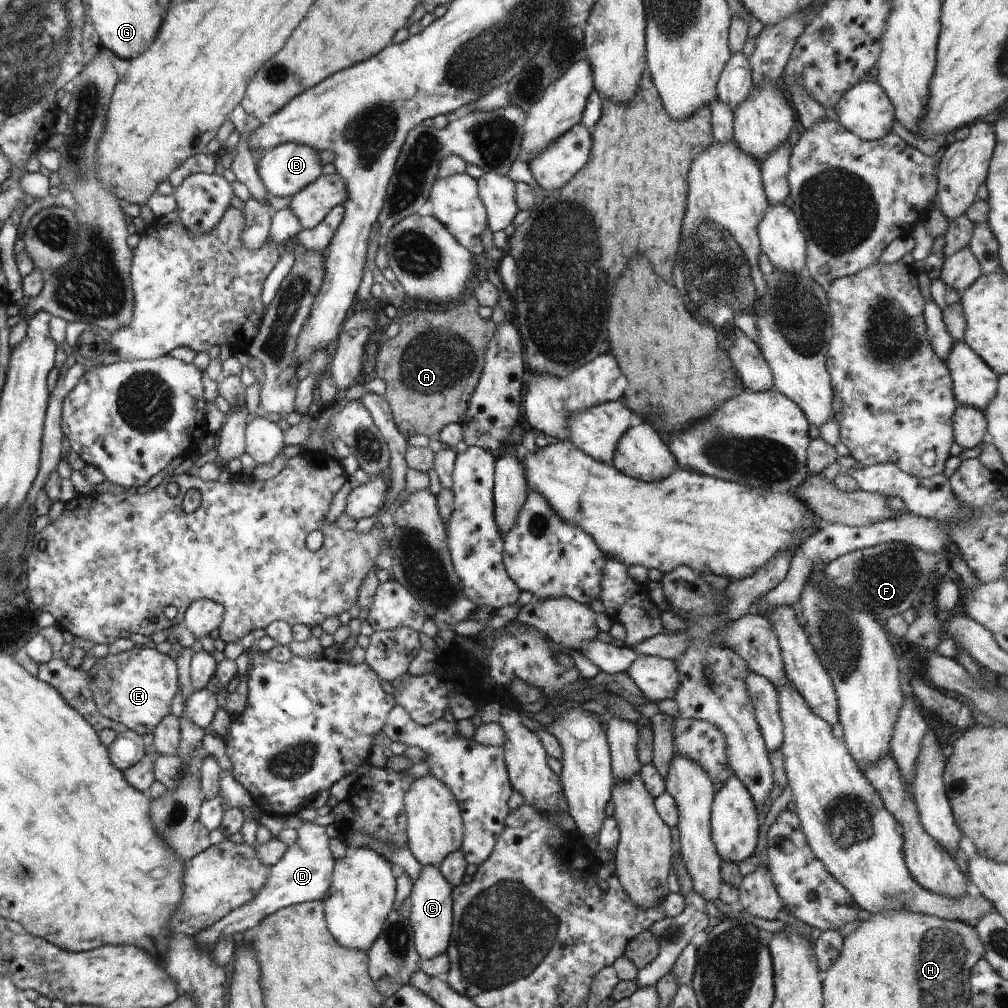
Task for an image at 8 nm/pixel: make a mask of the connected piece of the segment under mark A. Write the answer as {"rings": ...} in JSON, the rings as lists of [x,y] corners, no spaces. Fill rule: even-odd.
{"rings":[[[468,296],[466,302],[454,302],[451,305],[452,310],[438,314],[417,307],[405,309],[397,318],[400,324],[398,334],[391,339],[384,338],[375,354],[376,374],[387,383],[384,396],[389,402],[398,430],[412,441],[426,440],[449,424],[463,422],[485,365],[487,344],[496,334],[496,322],[478,315],[480,304],[476,296]]]}

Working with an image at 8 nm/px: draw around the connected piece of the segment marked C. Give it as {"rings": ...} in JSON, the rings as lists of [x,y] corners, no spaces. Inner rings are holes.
{"rings":[[[434,865],[424,867],[420,878],[411,890],[412,909],[409,921],[416,934],[416,947],[424,963],[446,953],[453,934],[453,885],[442,876],[441,869]]]}

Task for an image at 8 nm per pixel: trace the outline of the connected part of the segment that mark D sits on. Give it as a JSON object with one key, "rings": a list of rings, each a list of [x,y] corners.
{"rings":[[[305,822],[297,830],[297,841],[282,855],[282,858],[271,866],[269,880],[264,890],[255,899],[245,905],[230,911],[224,919],[214,923],[204,931],[200,931],[195,940],[203,947],[204,953],[210,954],[216,941],[221,936],[236,934],[236,932],[251,931],[261,921],[277,910],[310,901],[322,901],[329,893],[336,859],[330,852],[330,836],[325,827]]]}

